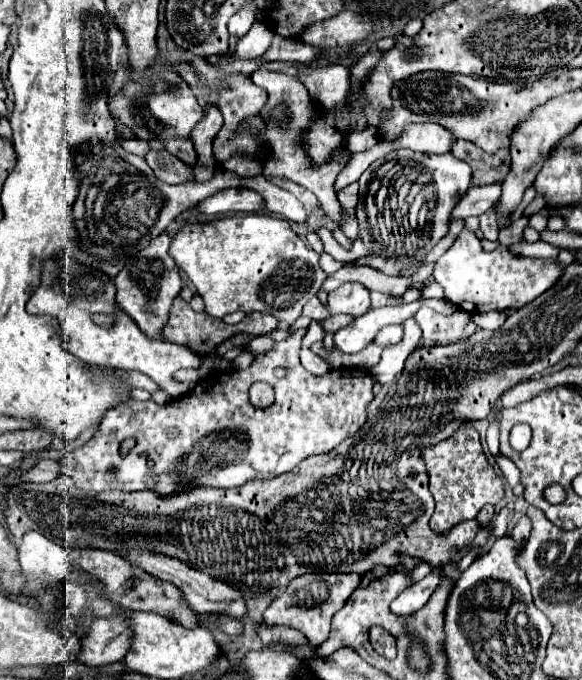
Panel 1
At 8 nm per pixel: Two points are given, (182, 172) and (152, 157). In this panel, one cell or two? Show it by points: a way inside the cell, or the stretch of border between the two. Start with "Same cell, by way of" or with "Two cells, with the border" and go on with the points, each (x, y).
Same cell, by way of (165, 167)

